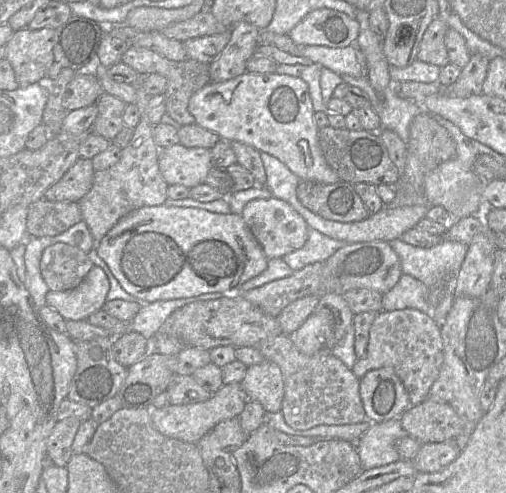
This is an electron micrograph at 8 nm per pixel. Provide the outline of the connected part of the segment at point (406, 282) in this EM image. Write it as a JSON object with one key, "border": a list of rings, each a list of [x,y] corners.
{"border":[[[402,273],[397,283],[382,296],[382,310],[413,308],[431,314],[428,287],[420,280]]]}

